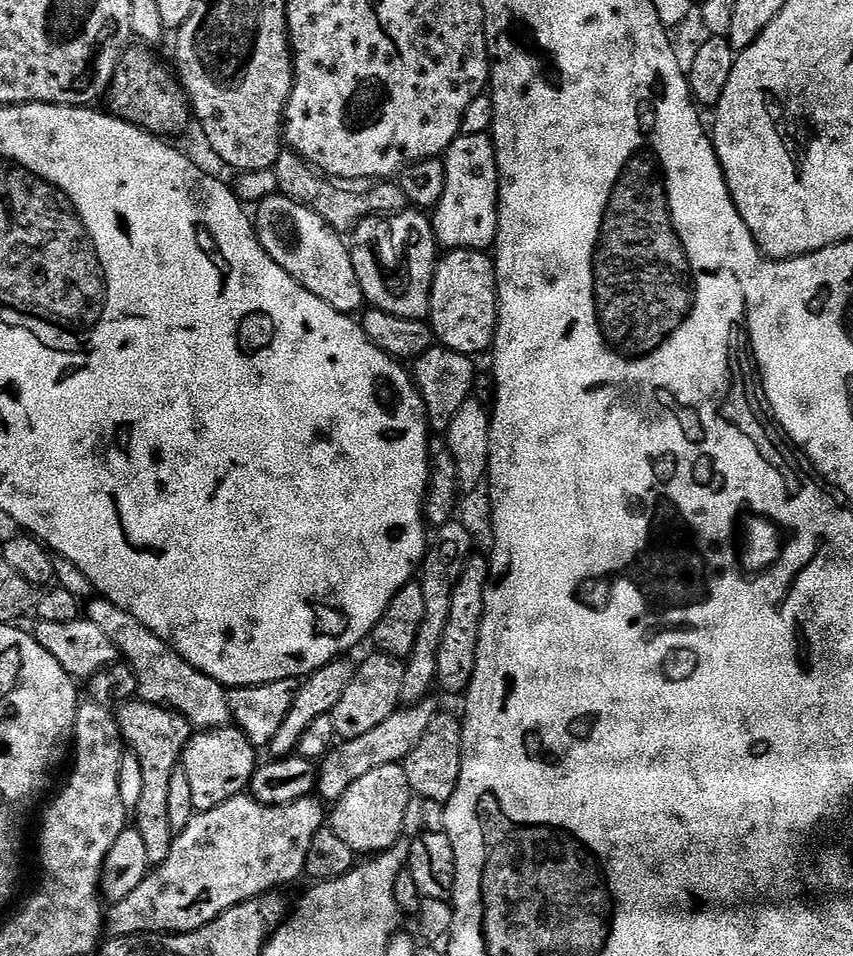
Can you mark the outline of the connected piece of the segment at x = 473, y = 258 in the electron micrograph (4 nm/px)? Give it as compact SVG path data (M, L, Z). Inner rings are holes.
M454 248L439 257L432 283L430 323L433 337L443 347L463 356L487 353L496 337L500 302L496 299L496 266L487 251Z

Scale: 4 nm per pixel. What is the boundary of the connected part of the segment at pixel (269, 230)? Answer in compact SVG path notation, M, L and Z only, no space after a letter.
M275 194L257 203L254 210L256 237L262 242L262 250L266 250L266 254L270 254L270 258L274 258L274 262L278 262L278 266L282 266L282 270L286 270L286 274L294 278L294 282L298 282L306 290L310 290L310 294L322 298L322 302L334 306L334 310L339 312L356 314L356 311L359 313L365 307L364 291L358 282L358 274L354 274L352 248L344 245L345 237L335 232L313 208L300 204L289 196Z

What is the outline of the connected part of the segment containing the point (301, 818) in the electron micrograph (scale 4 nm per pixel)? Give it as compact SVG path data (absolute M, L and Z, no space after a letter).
M241 794L222 802L222 806L214 806L214 810L197 812L186 830L175 833L166 862L153 867L134 894L126 894L124 900L115 901L107 909L107 931L112 936L193 932L205 928L214 918L244 900L287 889L287 884L304 876L310 842L314 842L314 834L325 824L325 805L312 796L303 796L293 804L270 806L258 802L251 794Z

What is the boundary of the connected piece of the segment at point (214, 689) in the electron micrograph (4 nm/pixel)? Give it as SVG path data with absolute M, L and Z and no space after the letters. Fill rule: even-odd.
M103 598L87 601L87 619L94 622L94 626L102 626L106 630L106 638L114 642L117 653L136 672L137 690L136 696L145 704L160 704L164 708L170 708L173 712L188 719L188 723L196 730L211 730L225 727L231 721L232 711L228 701L229 689L218 683L214 678L202 674L190 662L183 660L177 652L173 652L162 638L155 636L134 614L126 614L118 606Z

